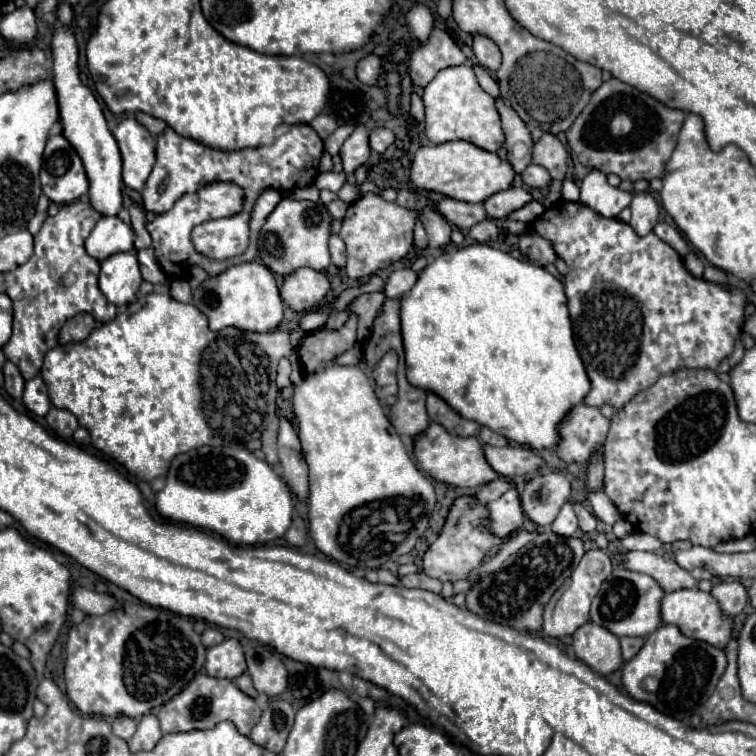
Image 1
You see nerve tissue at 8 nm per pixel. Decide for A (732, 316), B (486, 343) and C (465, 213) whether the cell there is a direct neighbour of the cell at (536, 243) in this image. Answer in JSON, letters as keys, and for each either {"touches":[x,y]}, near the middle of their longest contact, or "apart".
{"A":{"touches":[548,240]},"B":{"touches":[535,263]},"C":"apart"}

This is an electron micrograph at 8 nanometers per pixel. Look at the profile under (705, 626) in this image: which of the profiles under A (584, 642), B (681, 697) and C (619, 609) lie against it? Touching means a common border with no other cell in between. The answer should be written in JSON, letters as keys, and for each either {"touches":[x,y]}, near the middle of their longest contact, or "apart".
{"A":"apart","B":{"touches":[693,637]},"C":{"touches":[659,609]}}

